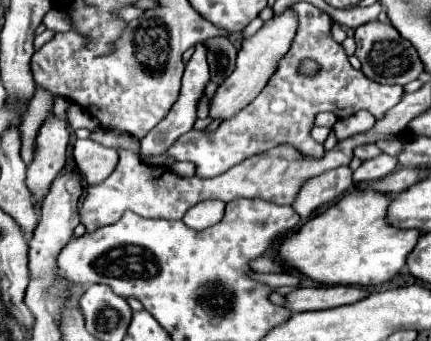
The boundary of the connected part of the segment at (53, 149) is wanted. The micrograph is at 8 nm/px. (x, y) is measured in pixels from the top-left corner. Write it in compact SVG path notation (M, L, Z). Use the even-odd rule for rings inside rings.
M57 117L47 119L37 135L35 161L27 167L27 187L37 203L43 201L53 179L59 177L65 169L67 141L67 121Z

